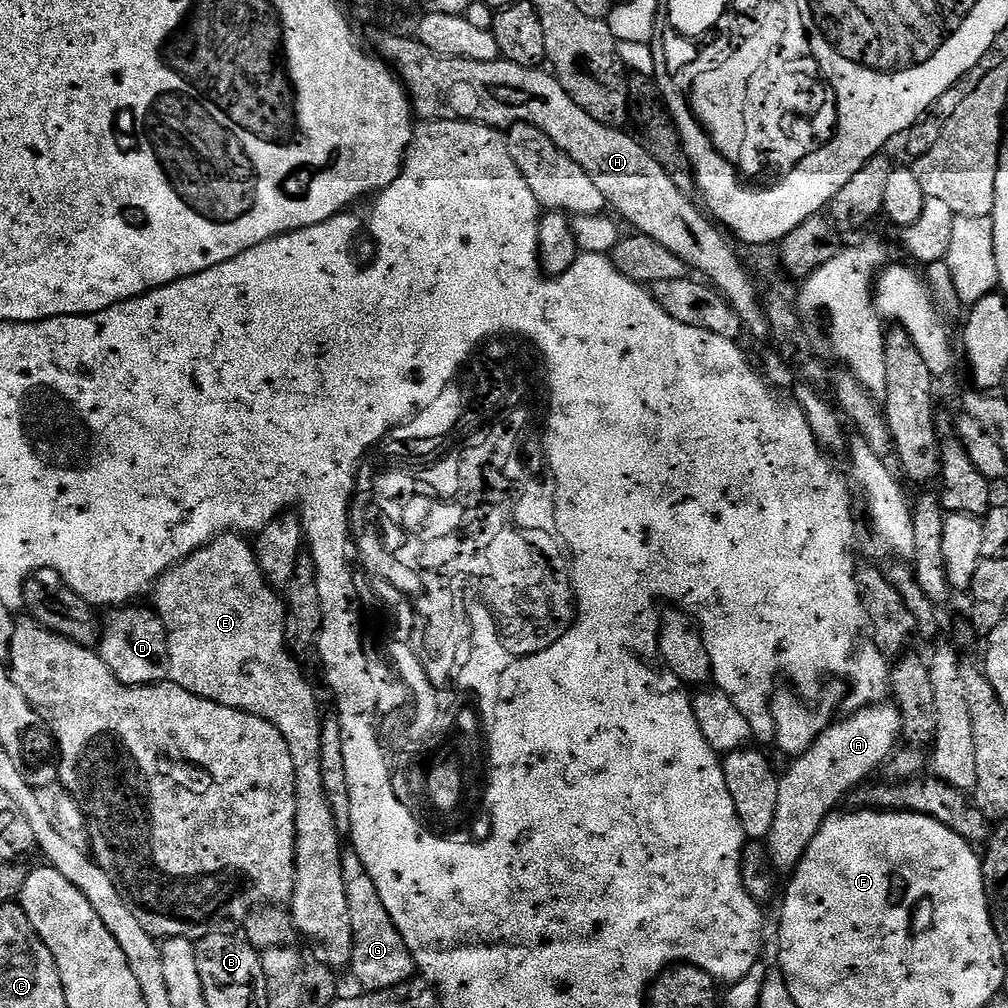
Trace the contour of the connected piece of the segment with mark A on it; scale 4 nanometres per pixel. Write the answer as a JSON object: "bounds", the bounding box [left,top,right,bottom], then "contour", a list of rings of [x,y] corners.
{"bounds":[766,702,904,873],"contour":[[[892,702],[870,704],[867,708],[857,708],[845,720],[837,724],[829,723],[814,743],[800,756],[791,761],[792,764],[780,776],[778,786],[778,811],[774,814],[774,826],[770,826],[770,834],[766,841],[768,861],[777,873],[791,873],[800,864],[806,854],[810,842],[814,842],[814,834],[826,822],[826,818],[837,811],[840,799],[851,788],[859,789],[871,772],[889,763],[890,757],[897,751],[896,739],[901,739],[904,730],[904,718],[899,708]]]}

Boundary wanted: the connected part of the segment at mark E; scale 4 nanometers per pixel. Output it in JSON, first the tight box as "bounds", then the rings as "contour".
{"bounds":[154,534,354,970],"contour":[[[221,534],[205,548],[199,548],[163,572],[154,585],[154,611],[168,631],[171,683],[195,696],[254,714],[273,724],[282,738],[286,738],[296,775],[296,877],[290,915],[301,937],[308,939],[309,936],[324,951],[324,963],[343,970],[352,963],[354,931],[351,930],[349,903],[342,878],[342,834],[336,829],[334,814],[326,798],[326,786],[322,786],[322,711],[316,701],[316,692],[308,685],[287,640],[285,603],[265,582],[253,545],[244,540],[247,539],[240,534]]]}

